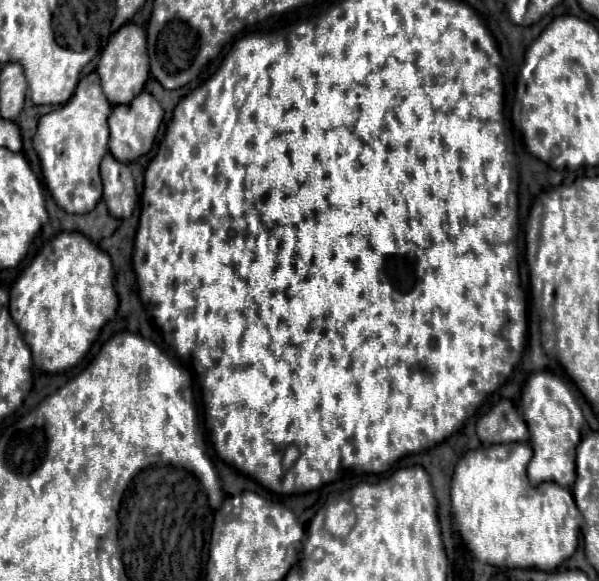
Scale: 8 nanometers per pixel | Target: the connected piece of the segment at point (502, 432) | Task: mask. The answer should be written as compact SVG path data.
M500 400L484 414L476 424L476 432L482 444L528 442L528 428L510 400Z

